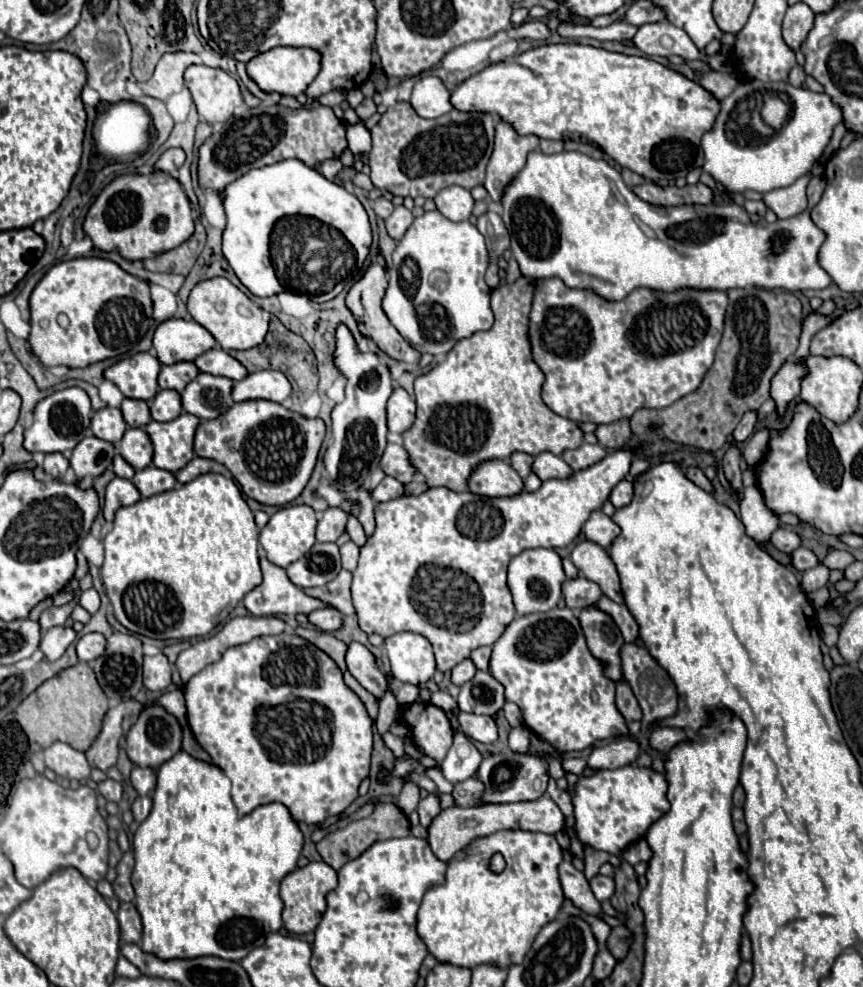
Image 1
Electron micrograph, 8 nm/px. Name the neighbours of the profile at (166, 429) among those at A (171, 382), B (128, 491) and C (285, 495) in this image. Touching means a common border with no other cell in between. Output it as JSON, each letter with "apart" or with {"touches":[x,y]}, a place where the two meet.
{"A":"apart","B":"apart","C":{"touches":[193,439]}}

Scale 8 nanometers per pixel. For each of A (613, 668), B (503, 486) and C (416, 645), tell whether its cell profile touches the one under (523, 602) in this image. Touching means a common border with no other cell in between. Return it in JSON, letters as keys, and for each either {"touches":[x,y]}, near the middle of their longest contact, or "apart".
{"A":"apart","B":"apart","C":"apart"}

